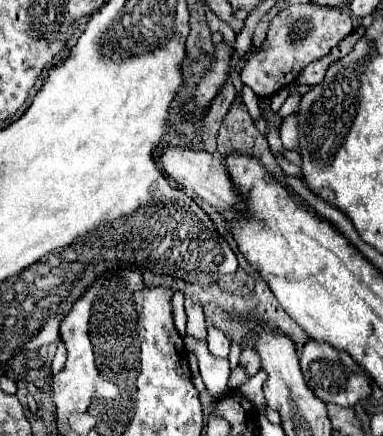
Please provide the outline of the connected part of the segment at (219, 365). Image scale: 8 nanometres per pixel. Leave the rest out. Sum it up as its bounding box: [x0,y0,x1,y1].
[185,336,229,400]

